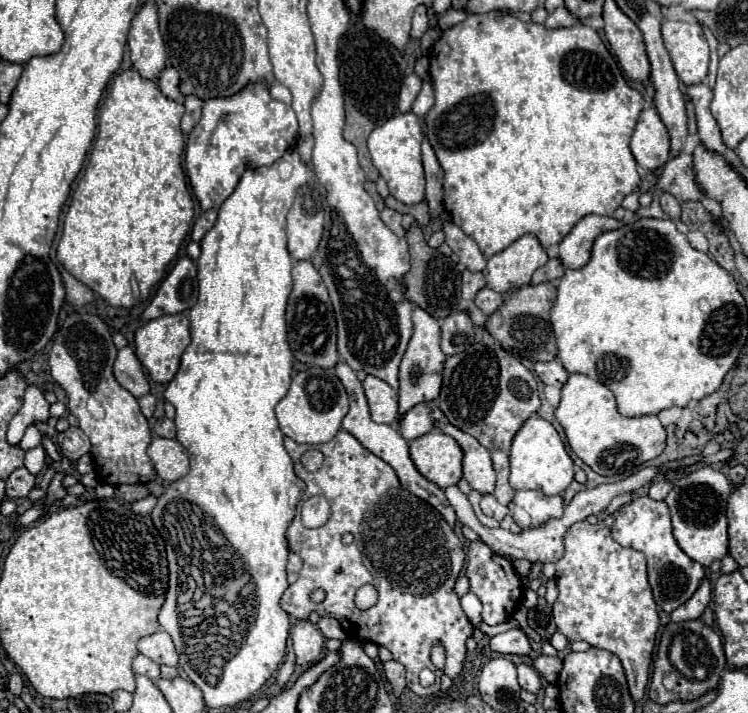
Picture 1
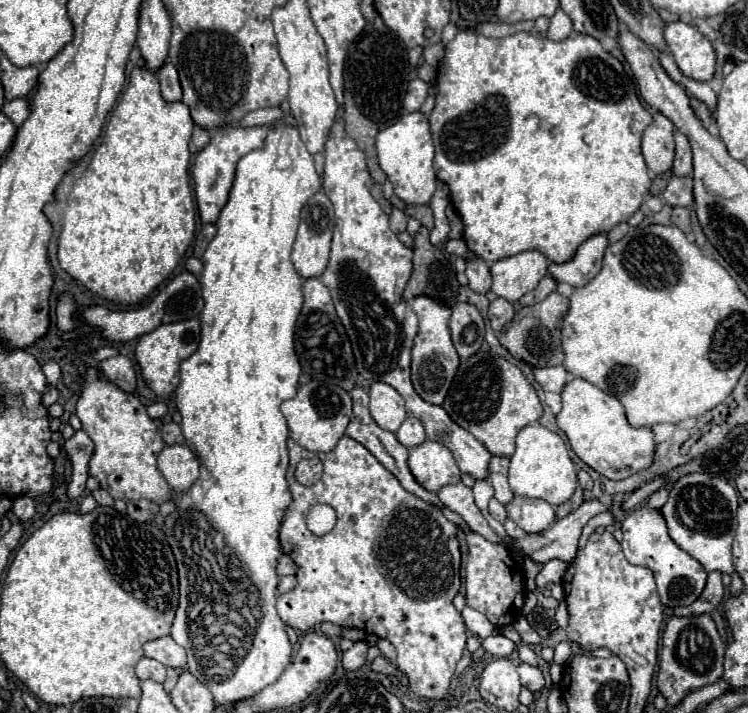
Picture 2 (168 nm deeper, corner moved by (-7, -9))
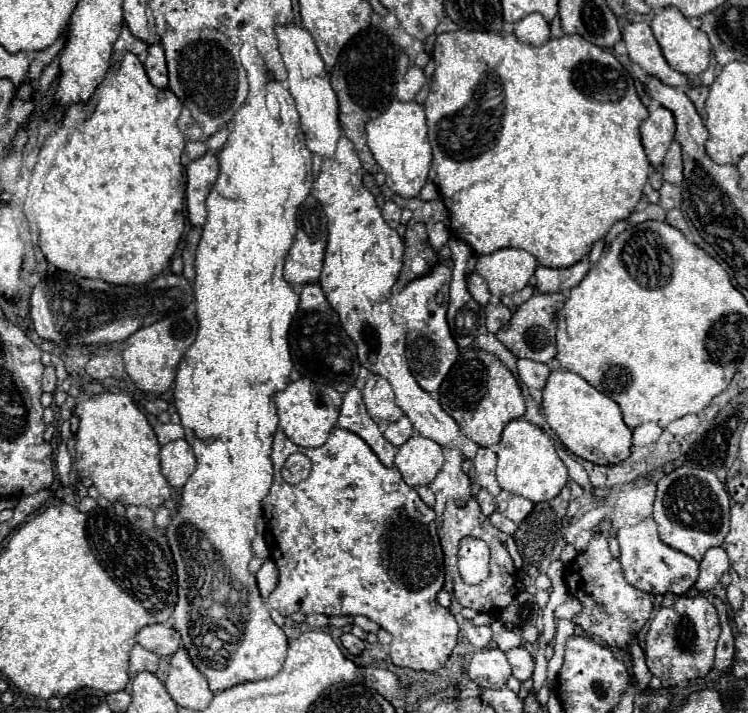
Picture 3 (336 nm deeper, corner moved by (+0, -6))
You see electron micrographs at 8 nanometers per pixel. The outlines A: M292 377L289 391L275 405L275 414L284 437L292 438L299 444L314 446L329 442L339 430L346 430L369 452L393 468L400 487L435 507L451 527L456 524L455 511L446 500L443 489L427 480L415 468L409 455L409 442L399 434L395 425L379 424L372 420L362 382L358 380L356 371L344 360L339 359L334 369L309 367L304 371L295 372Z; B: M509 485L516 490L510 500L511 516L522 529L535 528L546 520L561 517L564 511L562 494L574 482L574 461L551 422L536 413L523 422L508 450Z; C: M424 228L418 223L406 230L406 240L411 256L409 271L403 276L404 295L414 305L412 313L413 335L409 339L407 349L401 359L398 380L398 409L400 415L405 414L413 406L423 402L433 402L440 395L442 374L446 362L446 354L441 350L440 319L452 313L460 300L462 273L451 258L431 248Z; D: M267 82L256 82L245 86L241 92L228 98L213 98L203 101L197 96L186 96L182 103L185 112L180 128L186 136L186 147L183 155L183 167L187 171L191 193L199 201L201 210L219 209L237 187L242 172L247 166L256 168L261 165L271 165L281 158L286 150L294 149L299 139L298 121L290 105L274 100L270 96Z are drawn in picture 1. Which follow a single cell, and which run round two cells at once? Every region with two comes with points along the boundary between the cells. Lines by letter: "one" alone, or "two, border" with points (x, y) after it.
A: two, border (334, 368), (338, 380), (347, 394), (348, 409), (340, 423), (341, 429)
B: two, border (516, 491), (518, 489), (540, 489), (547, 495), (561, 495)
C: two, border (414, 305), (419, 305), (438, 320)
D: two, border (204, 101), (200, 118), (186, 137)

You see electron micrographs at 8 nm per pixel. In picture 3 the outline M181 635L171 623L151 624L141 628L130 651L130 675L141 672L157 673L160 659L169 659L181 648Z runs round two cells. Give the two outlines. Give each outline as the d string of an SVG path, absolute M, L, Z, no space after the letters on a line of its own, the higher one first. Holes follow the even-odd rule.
M171 623L151 624L141 628L135 636L136 644L154 652L160 659L169 659L181 648L181 635Z
M139 644L131 647L130 651L130 675L141 672L157 673L160 658L154 652L143 648Z

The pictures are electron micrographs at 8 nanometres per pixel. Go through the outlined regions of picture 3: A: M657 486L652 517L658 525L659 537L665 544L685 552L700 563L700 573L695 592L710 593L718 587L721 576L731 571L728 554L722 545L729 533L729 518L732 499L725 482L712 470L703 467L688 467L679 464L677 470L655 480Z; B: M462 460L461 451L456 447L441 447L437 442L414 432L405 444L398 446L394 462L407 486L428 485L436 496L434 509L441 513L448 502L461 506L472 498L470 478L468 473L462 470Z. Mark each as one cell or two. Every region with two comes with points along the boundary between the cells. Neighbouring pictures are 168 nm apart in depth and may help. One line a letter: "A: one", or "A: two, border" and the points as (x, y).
A: two, border (721, 546), (714, 545), (711, 547), (702, 556), (700, 562)
B: two, border (442, 447), (444, 462), (440, 470), (427, 484)

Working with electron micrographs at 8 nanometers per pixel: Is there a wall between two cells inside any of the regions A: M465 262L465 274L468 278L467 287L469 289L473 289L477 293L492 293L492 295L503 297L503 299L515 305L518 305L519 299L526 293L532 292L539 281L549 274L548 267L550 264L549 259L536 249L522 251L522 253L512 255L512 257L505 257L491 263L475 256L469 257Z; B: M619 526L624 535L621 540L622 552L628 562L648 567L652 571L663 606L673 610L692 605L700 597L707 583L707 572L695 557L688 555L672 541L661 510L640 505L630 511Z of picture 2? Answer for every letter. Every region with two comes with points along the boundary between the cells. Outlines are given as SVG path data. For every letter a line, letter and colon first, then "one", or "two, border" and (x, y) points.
A: two, border (490, 263), (491, 278), (491, 292)
B: one

